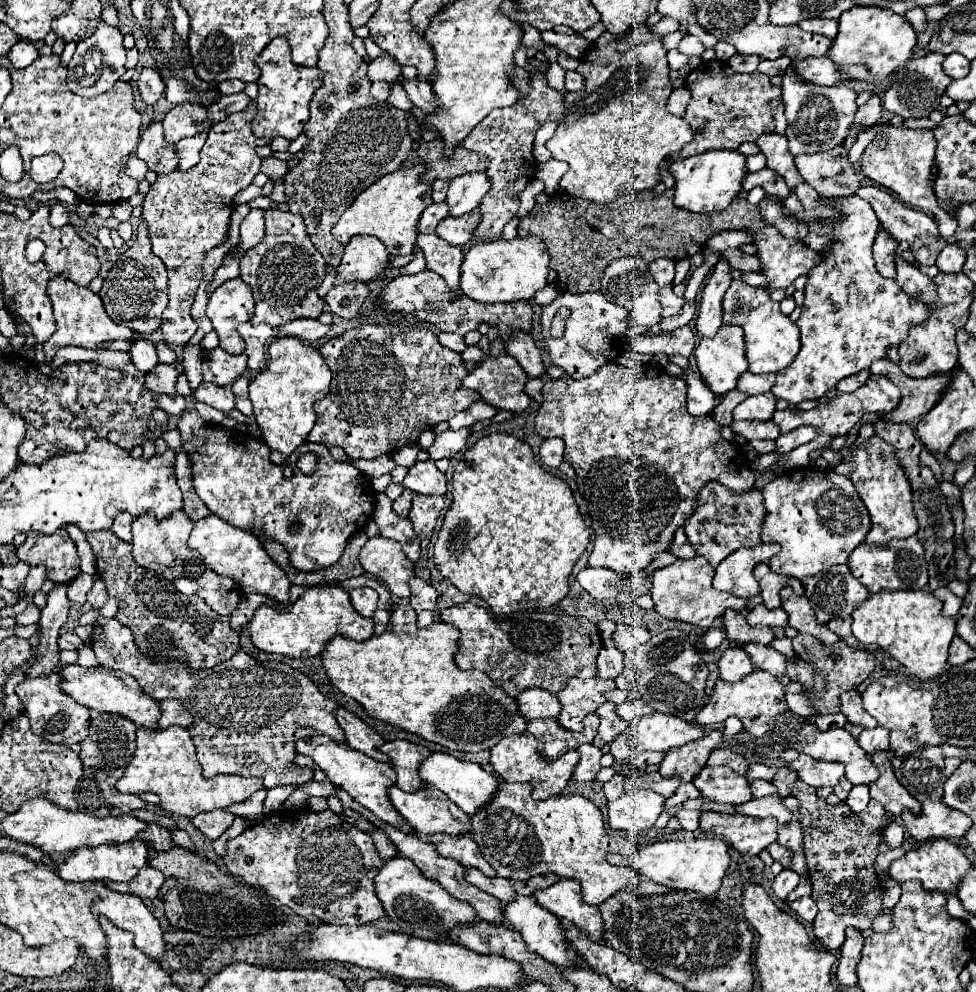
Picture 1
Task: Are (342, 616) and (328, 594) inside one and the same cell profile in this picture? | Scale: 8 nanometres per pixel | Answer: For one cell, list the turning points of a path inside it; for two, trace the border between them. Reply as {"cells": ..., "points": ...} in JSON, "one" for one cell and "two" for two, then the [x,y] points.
{"cells":"one","points":[[335,609]]}

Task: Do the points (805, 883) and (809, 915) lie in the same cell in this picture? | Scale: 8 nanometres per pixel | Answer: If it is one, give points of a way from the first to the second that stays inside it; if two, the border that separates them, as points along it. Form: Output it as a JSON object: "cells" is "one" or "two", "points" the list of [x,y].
{"cells":"two","points":[[788,902],[794,901],[795,899],[801,897],[811,896]]}

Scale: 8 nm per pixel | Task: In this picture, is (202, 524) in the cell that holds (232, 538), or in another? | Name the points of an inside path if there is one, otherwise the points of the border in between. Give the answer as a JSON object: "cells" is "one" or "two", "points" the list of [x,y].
{"cells":"one","points":[[216,535]]}

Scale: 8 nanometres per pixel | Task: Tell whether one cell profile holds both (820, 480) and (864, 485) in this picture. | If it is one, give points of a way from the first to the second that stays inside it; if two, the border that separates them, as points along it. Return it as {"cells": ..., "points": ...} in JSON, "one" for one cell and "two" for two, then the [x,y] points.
{"cells":"two","points":[[832,468],[835,473],[844,475],[853,482],[855,491],[857,491],[867,511],[869,511],[871,528],[869,533],[867,533],[865,542]]}

